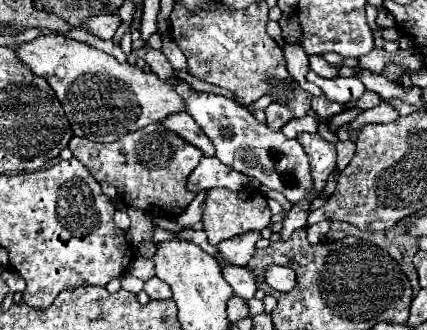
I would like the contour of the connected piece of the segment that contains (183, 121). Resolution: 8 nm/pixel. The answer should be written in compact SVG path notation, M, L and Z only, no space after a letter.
M172 113L166 119L162 119L160 125L168 127L168 131L174 131L182 139L186 139L188 143L198 147L206 157L214 155L214 147L212 147L210 139L202 133L202 129L194 123L194 119L188 113Z

